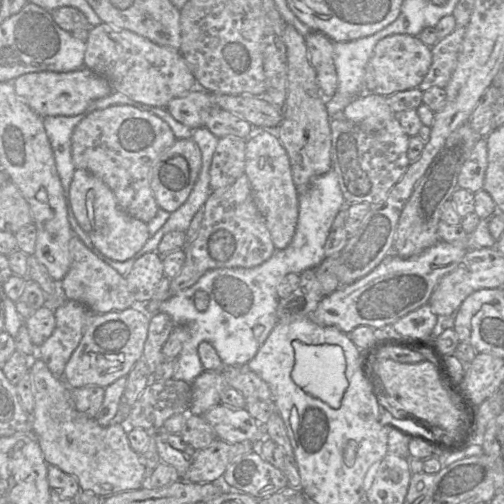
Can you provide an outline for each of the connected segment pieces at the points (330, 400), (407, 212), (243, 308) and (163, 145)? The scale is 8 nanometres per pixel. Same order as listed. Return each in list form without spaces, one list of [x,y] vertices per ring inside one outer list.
[[[297,340],[292,342],[292,346],[295,352],[295,365],[291,378],[294,383],[305,393],[338,409],[349,385],[345,375],[346,359],[343,349],[339,345],[307,345]]]
[[[466,122],[446,139],[442,149],[415,185],[401,212],[392,250],[398,257],[407,259],[420,254],[440,240],[437,235],[437,226],[440,222],[443,205],[451,199],[452,194],[458,188],[460,170],[480,138],[486,137],[480,137]]]
[[[333,169],[315,178],[307,191],[299,195],[299,215],[296,230],[291,243],[282,250],[275,250],[264,263],[253,268],[220,268],[207,271],[194,285],[171,295],[163,301],[158,312],[168,314],[175,326],[185,326],[189,338],[183,343],[177,357],[177,367],[173,374],[176,380],[191,383],[204,372],[198,355],[201,342],[209,342],[216,350],[225,366],[246,365],[257,354],[270,332],[278,323],[277,306],[279,297],[277,288],[282,279],[289,273],[301,274],[307,269],[316,268],[324,259],[324,245],[336,215],[346,206],[346,201],[339,187],[338,178]]]
[[[113,105],[89,113],[77,124],[71,137],[71,154],[76,169],[86,170],[101,179],[111,189],[123,211],[148,223],[159,210],[150,185],[153,166],[157,158],[176,140],[169,125],[151,112],[131,105]]]

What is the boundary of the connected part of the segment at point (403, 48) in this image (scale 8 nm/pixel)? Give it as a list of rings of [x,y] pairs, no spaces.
[[[393,34],[381,39],[365,67],[364,91],[388,97],[396,92],[417,88],[432,63],[431,47],[417,36]]]

